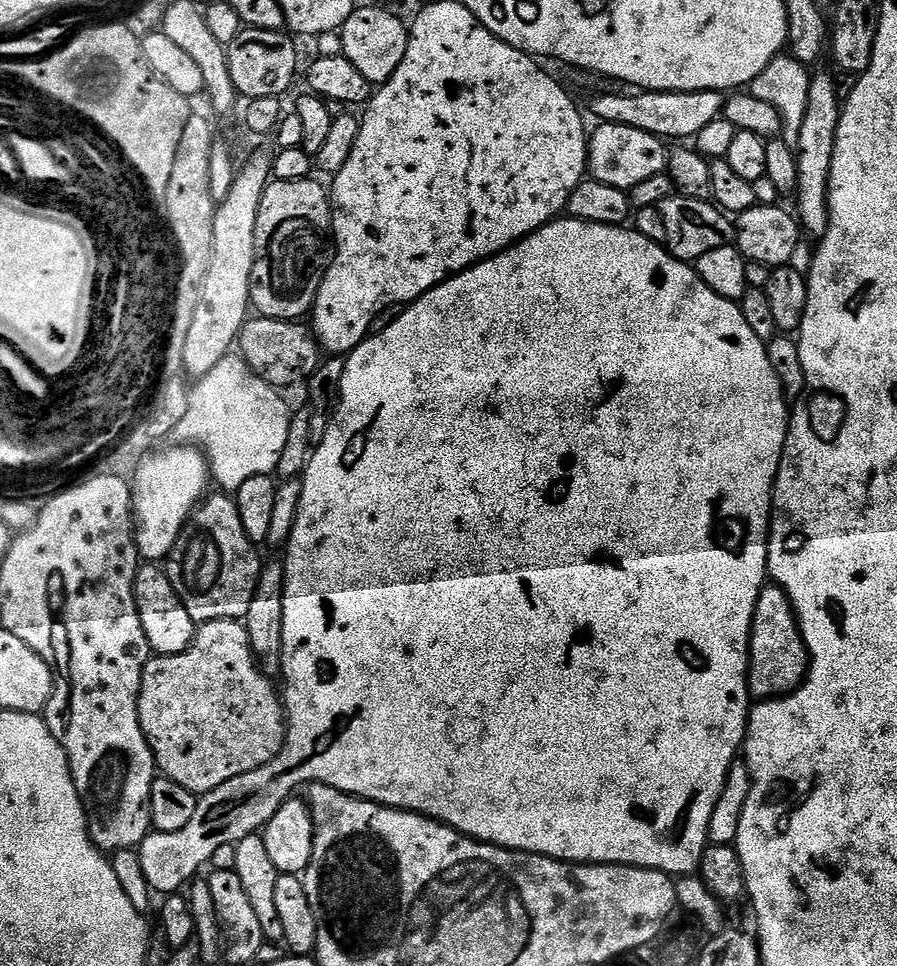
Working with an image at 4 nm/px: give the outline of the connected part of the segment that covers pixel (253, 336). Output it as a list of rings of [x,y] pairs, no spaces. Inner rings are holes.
[[[257,315],[242,326],[238,352],[244,357],[250,372],[279,390],[292,388],[307,381],[322,364],[322,349],[312,335],[311,327],[290,320],[271,320]]]

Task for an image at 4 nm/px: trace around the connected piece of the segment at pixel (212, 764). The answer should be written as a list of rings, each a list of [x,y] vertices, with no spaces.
[[[207,620],[205,624],[199,625],[196,629],[196,637],[192,639],[192,644],[182,654],[173,656],[153,655],[148,661],[142,674],[140,683],[140,701],[138,710],[140,711],[140,725],[144,731],[146,742],[156,759],[157,769],[165,777],[172,779],[186,790],[195,794],[203,794],[222,786],[222,782],[230,782],[230,778],[238,778],[250,770],[258,770],[266,766],[266,762],[274,759],[284,748],[284,737],[286,735],[286,713],[282,707],[281,697],[271,679],[260,671],[259,664],[256,663],[256,655],[252,652],[252,647],[248,641],[248,632],[243,623],[239,620]]]

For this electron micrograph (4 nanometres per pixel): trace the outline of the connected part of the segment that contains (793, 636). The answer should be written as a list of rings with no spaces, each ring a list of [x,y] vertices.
[[[766,586],[762,594],[758,594],[758,606],[754,606],[754,622],[752,623],[752,637],[748,647],[748,695],[753,701],[770,700],[795,692],[808,674],[808,648],[800,633],[800,624],[796,614],[792,611],[790,598],[775,586]]]

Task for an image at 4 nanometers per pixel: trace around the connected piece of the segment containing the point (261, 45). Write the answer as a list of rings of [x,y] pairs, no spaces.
[[[244,28],[234,42],[226,45],[230,78],[241,97],[254,98],[283,97],[284,91],[292,84],[296,76],[296,44],[287,31],[258,30]]]

